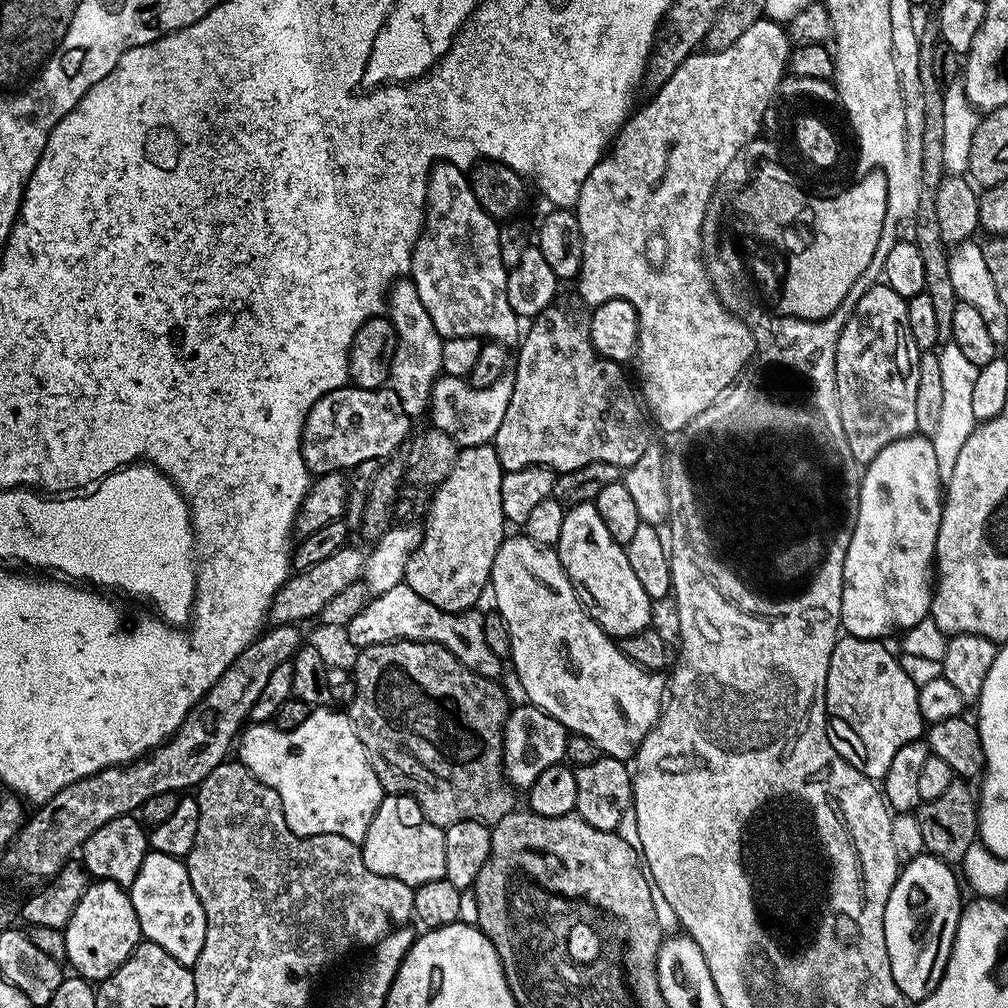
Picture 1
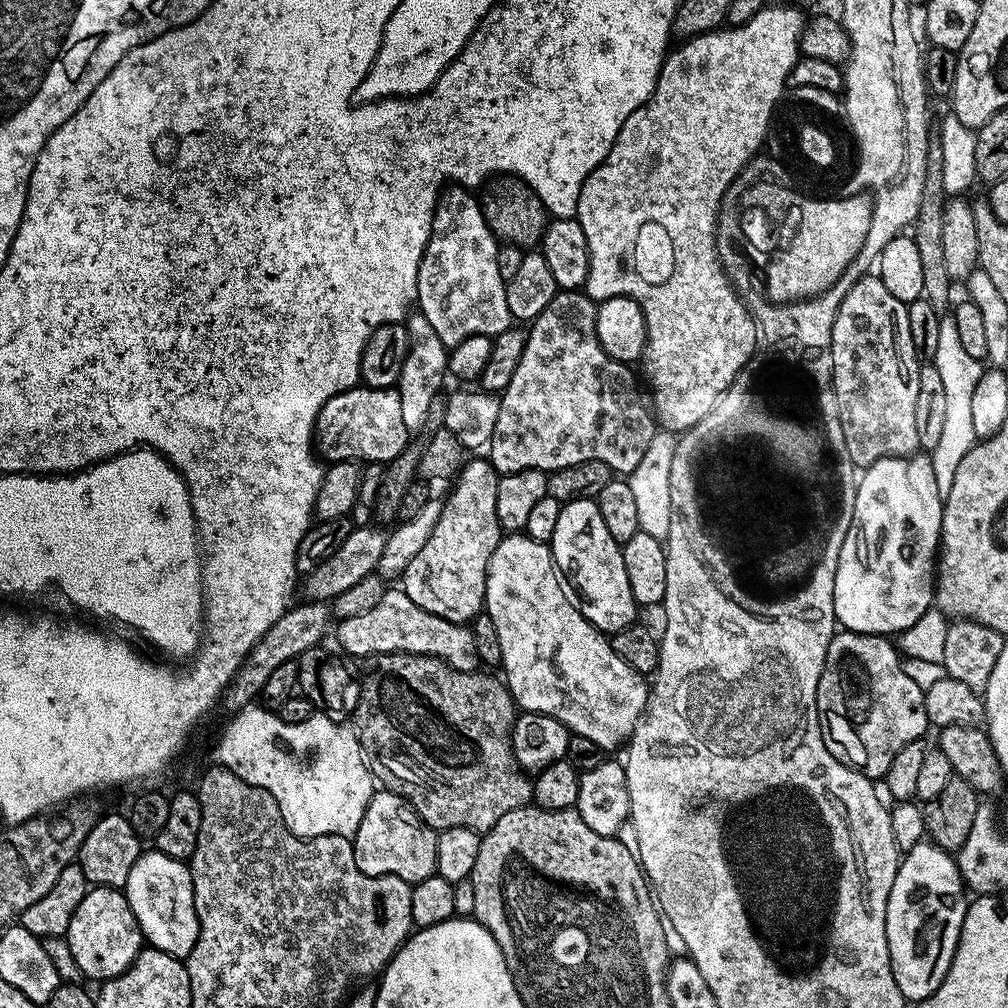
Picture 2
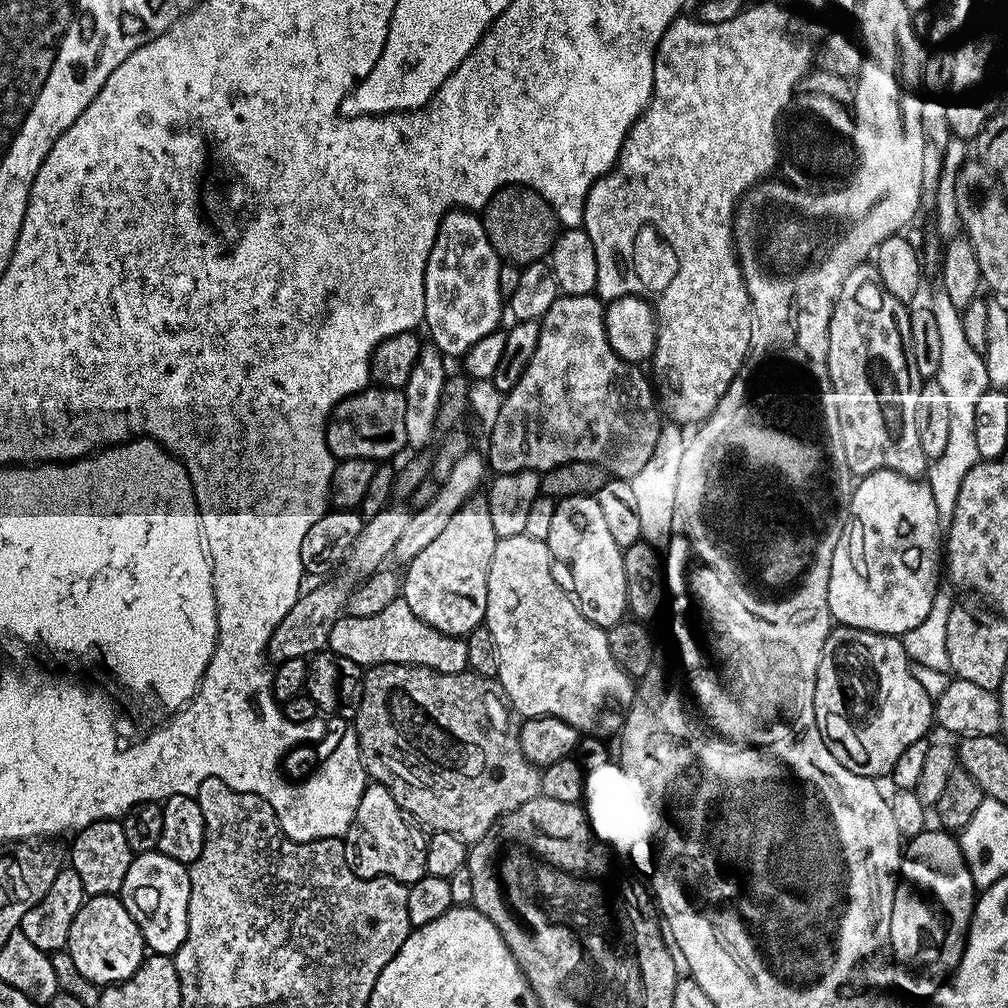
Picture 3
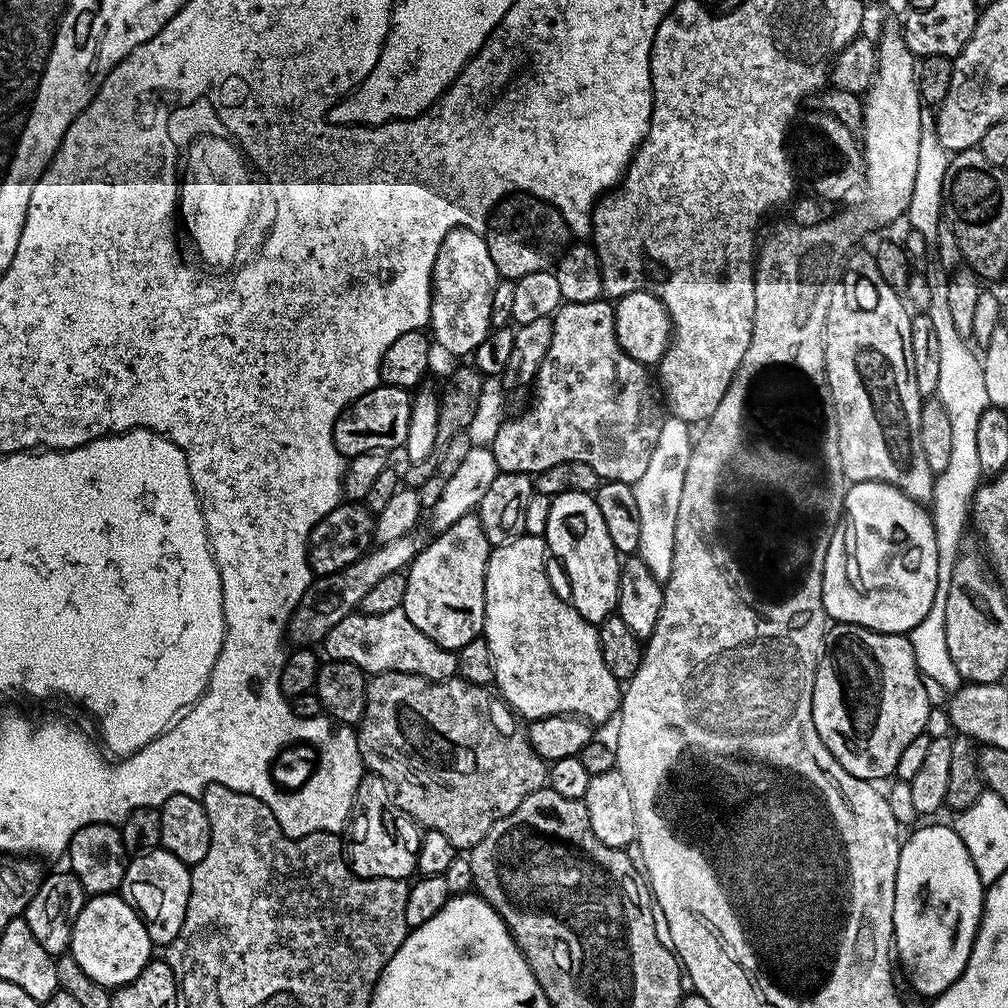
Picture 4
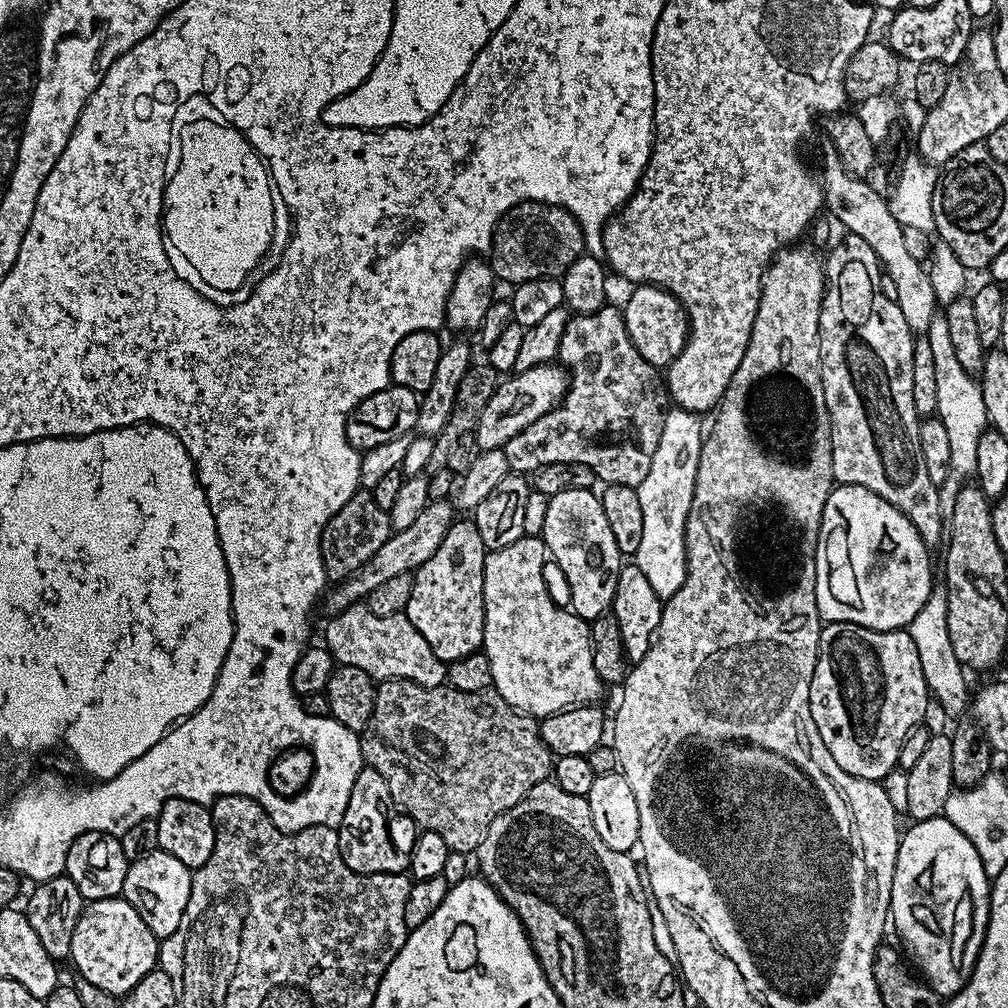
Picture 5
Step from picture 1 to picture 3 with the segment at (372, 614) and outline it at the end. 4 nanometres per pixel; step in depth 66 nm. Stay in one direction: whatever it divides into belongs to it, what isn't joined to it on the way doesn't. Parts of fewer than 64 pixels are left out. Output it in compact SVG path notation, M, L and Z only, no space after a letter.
M399 598L378 614L369 617L341 616L330 630L327 651L361 666L373 664L413 664L442 674L458 674L468 668L467 639L442 634L434 626L422 622L408 603Z

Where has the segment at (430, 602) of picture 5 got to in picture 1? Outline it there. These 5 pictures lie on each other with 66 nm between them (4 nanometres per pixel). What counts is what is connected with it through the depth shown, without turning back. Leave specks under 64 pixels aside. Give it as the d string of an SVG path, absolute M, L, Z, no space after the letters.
M491 443L461 448L453 469L444 481L435 486L428 501L428 514L422 521L424 537L414 549L404 571L404 583L409 584L414 594L422 594L426 602L434 602L447 612L467 612L480 596L480 591L489 587L492 579L494 558L500 544L506 538L506 521L502 514L502 478L504 468L498 462L498 454Z

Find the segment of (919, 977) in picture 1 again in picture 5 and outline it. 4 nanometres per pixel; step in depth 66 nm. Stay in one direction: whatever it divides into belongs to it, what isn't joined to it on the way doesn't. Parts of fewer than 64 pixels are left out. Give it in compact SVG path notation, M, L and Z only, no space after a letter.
M943 815L935 816L929 820L917 820L911 825L913 828L903 833L898 846L898 858L894 866L894 878L892 879L892 907L890 909L890 920L896 924L896 932L904 939L906 947L912 951L912 956L916 959L915 967L922 973L923 979L931 988L936 991L936 995L941 998L947 998L958 994L958 990L962 990L964 983L971 976L976 959L980 953L980 947L984 941L984 932L988 929L988 897L990 895L990 878L984 873L982 866L982 858L978 858L978 850L974 850L974 846L970 842L970 838L966 838L966 834L962 834L962 830L958 830L958 826L954 826Z

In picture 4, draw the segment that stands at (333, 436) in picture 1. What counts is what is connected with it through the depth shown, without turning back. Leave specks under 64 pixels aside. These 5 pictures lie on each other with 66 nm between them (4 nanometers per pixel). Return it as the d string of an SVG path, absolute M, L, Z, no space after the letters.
M386 383L362 394L334 422L334 442L336 448L346 458L379 452L388 448L403 449L410 430L410 410L412 396L407 388L395 388Z

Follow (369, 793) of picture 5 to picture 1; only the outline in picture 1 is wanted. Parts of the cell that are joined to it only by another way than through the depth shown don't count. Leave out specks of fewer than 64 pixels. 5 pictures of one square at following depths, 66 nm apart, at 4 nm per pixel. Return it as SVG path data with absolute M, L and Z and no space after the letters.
M385 795L359 845L362 862L366 862L374 874L398 878L398 882L406 882L413 889L426 882L442 880L446 874L444 829L422 814L420 803L412 796Z

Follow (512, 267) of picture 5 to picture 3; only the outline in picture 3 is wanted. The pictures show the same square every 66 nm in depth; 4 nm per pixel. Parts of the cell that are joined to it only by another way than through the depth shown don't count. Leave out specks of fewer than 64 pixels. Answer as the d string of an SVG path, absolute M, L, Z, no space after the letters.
M508 184L500 188L490 198L482 210L482 219L486 238L501 261L523 266L543 261L549 255L562 231L562 225L556 218L556 212L532 188L523 184Z

